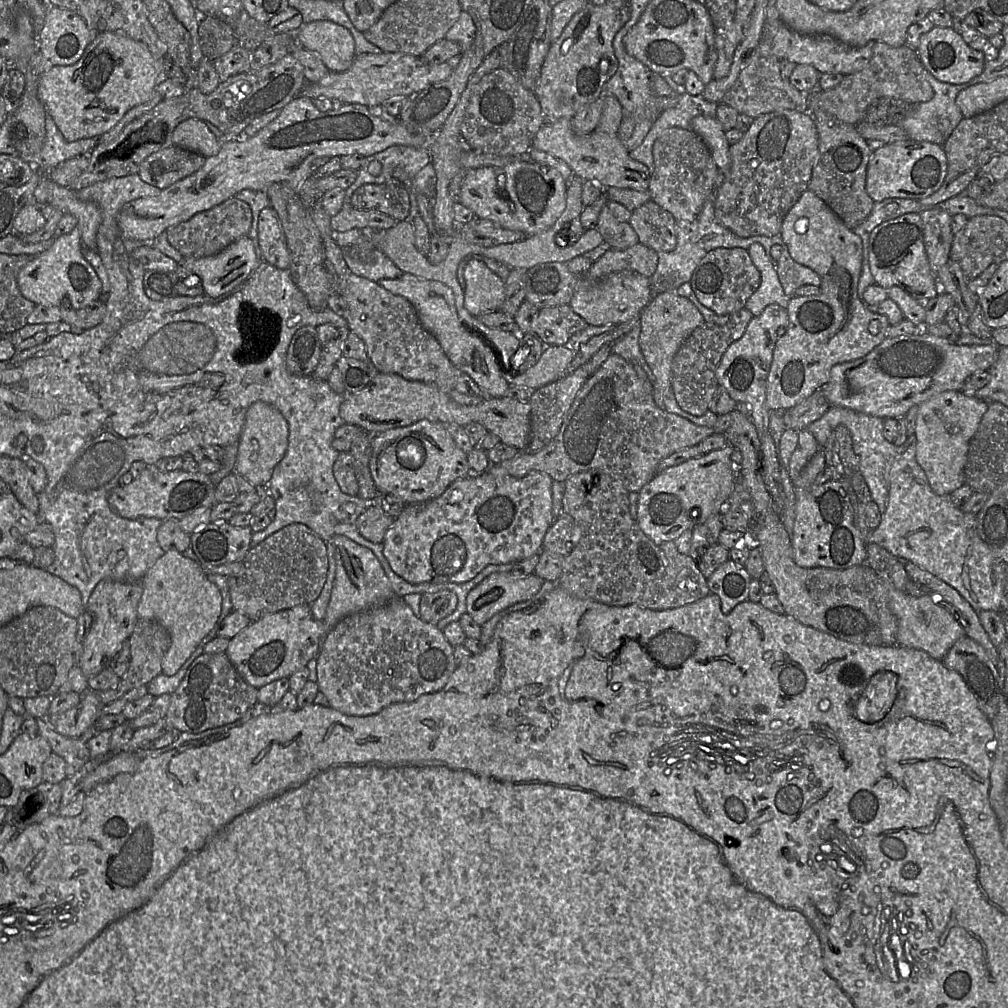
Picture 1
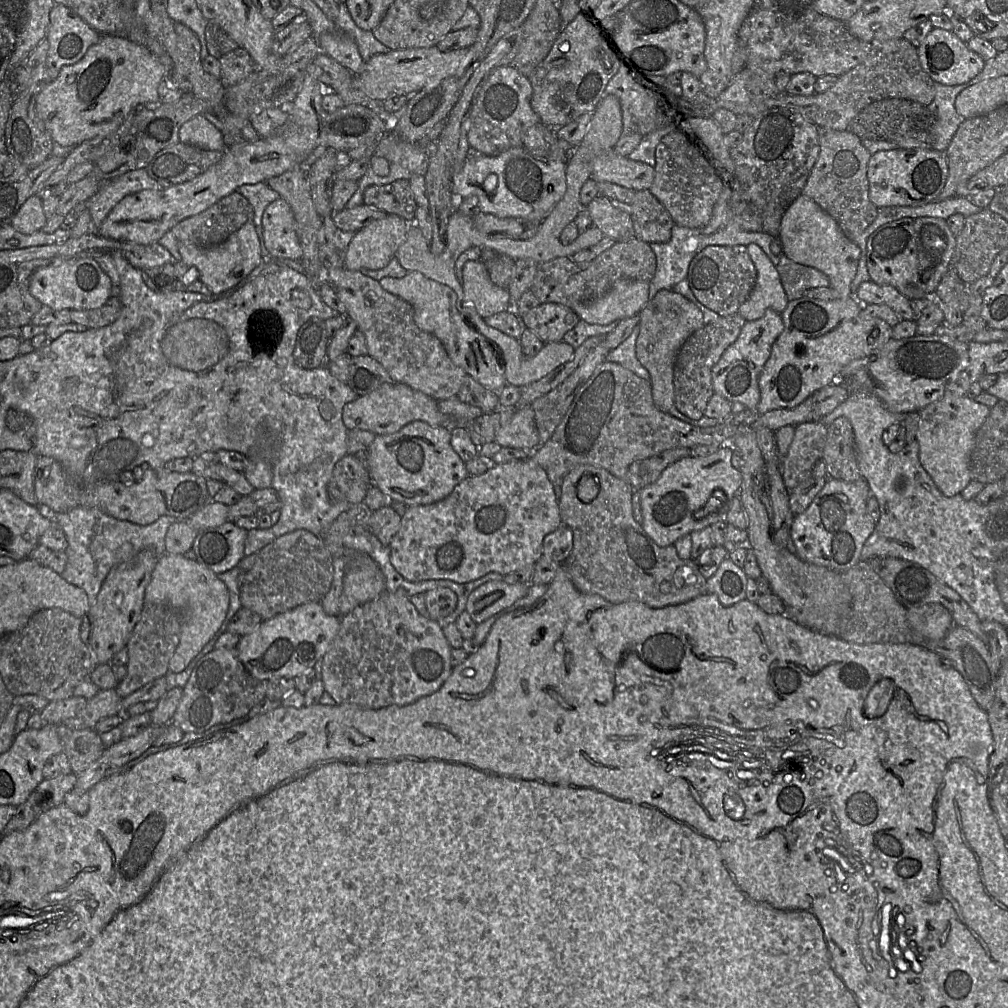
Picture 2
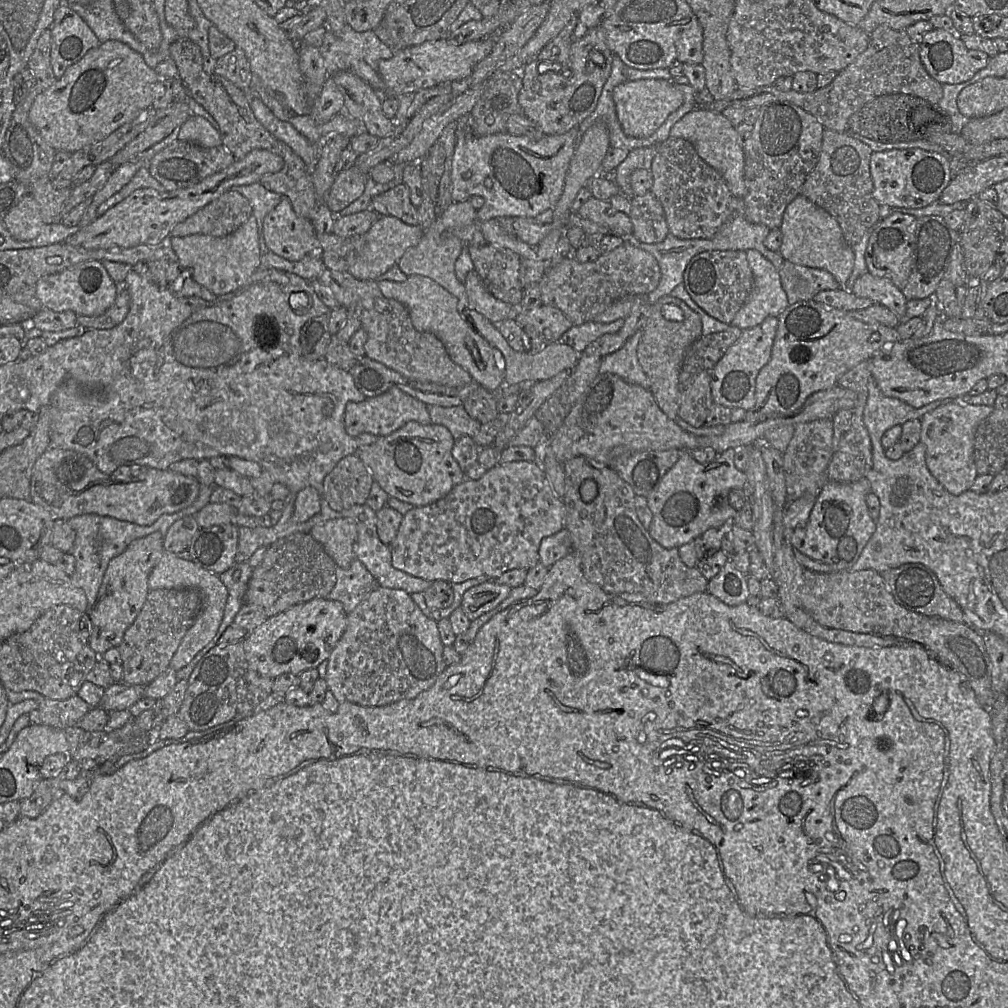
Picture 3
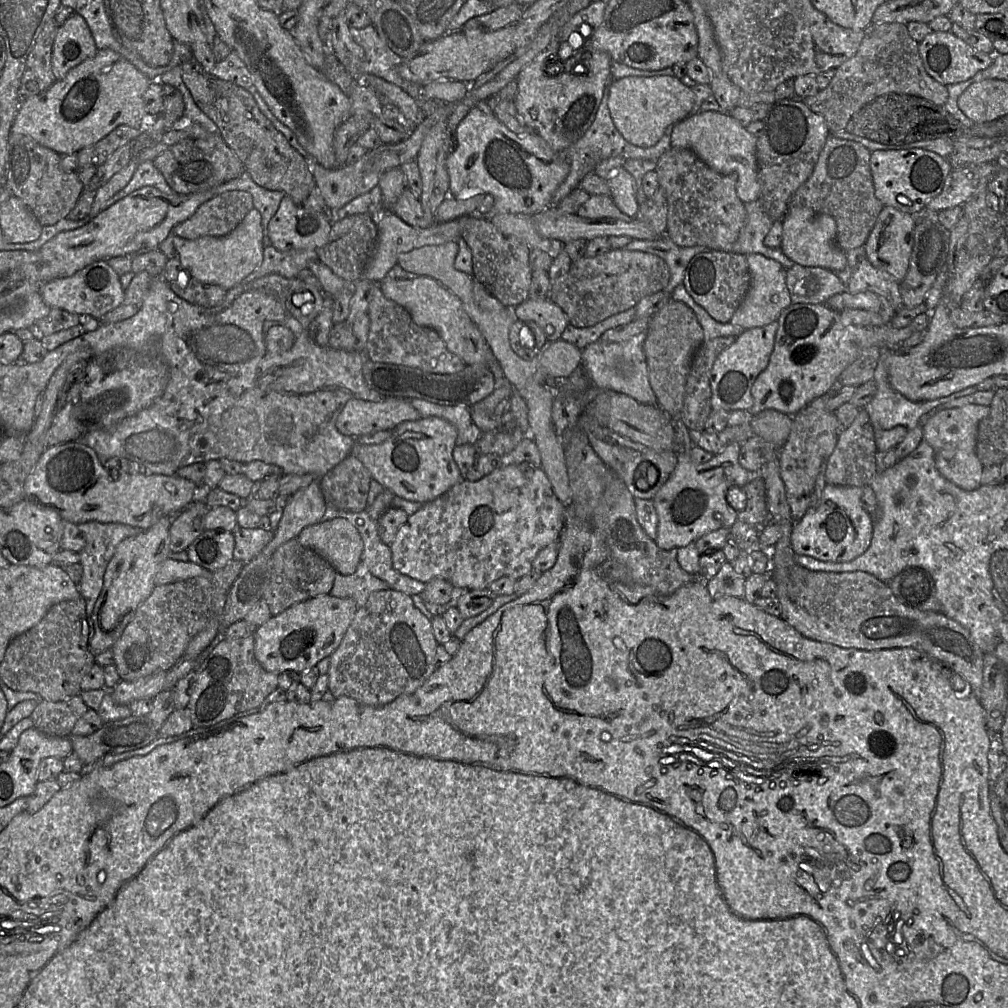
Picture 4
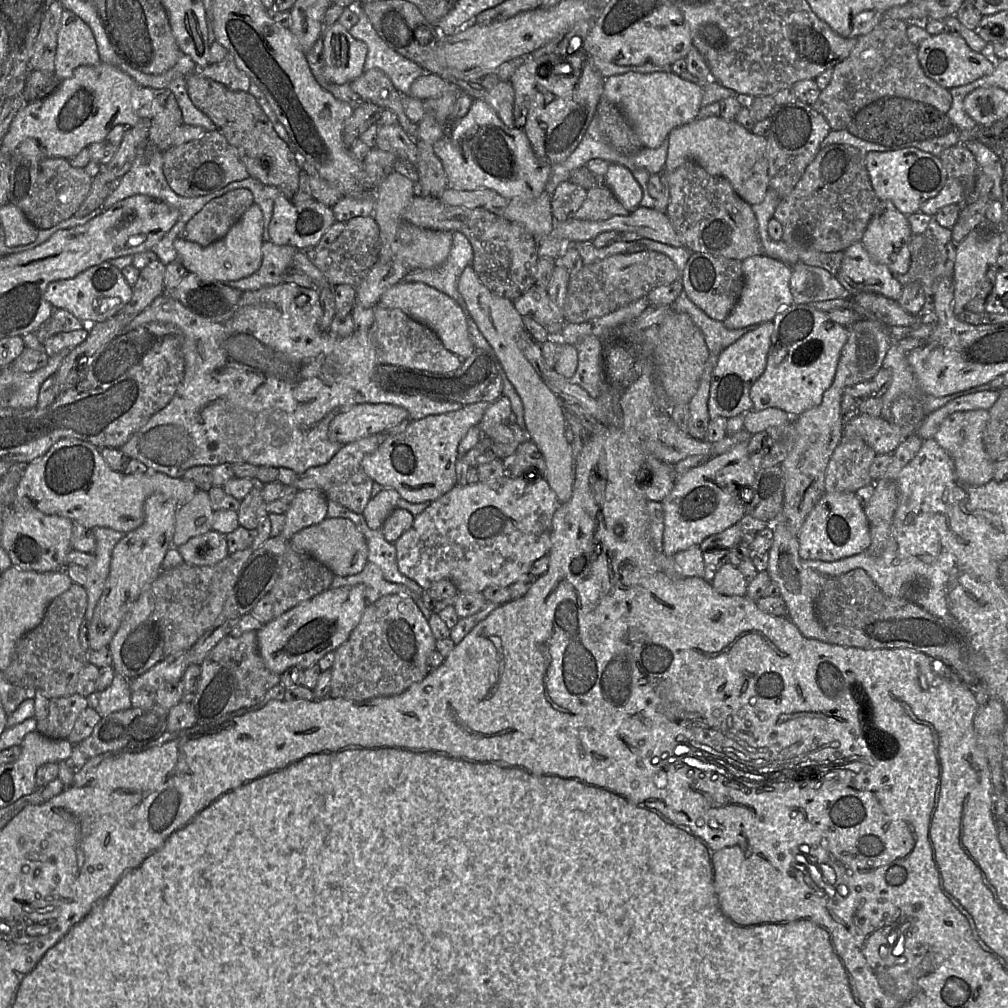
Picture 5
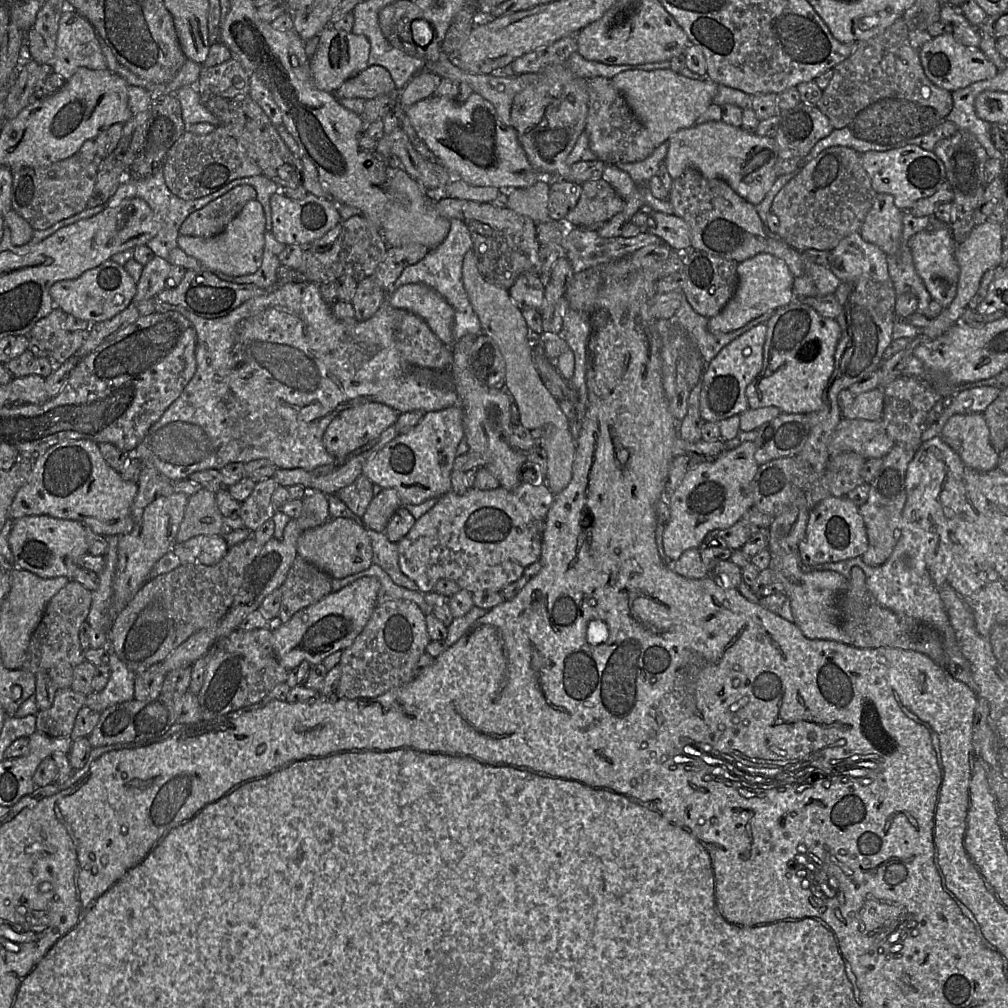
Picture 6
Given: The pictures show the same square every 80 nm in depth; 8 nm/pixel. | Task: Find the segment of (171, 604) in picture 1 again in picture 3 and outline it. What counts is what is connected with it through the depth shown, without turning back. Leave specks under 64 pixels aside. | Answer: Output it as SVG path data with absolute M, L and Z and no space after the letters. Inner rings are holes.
M166 551L150 573L148 586L150 590L191 588L198 590L203 597L201 612L184 635L170 662L169 667L178 671L189 664L195 655L214 638L223 619L228 590L217 574L198 566L192 560L184 560L175 553Z

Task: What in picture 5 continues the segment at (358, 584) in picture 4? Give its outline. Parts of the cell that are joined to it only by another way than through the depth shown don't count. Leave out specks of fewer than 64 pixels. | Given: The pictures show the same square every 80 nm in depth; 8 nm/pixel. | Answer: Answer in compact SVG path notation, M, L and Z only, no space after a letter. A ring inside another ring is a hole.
M367 562L363 570L350 576L334 575L331 587L338 589L345 586L355 586L362 584L365 586L365 600L368 604L374 603L384 595L399 594L408 595L413 600L418 599L417 595L408 587L398 583L392 583L385 579L381 569L374 563Z

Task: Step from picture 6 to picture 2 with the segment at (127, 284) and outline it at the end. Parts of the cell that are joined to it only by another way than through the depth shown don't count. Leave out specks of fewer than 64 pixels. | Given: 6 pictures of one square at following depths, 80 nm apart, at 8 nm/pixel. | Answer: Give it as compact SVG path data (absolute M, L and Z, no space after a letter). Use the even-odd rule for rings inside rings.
M93 258L54 262L35 270L29 281L30 293L42 305L54 310L89 310L101 307L111 296L112 283Z

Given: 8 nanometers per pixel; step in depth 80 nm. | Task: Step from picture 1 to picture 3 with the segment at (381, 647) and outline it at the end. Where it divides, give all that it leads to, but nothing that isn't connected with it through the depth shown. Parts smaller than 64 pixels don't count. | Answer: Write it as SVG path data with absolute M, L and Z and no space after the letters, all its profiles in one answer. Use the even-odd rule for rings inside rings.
M377 587L347 614L345 631L328 658L325 680L328 689L339 702L384 706L402 699L411 699L429 689L447 667L443 659L443 648L437 622L426 617L407 592Z

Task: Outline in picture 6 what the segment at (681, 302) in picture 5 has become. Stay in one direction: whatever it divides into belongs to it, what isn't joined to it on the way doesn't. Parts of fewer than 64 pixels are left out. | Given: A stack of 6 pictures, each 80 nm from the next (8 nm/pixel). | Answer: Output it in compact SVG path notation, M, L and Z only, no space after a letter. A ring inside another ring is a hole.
M684 296L673 321L688 337L690 344L700 351L705 364L709 365L723 348L757 325L767 323L774 314L775 311L766 313L752 320L743 328L730 333L713 334L708 329L710 318L698 314Z

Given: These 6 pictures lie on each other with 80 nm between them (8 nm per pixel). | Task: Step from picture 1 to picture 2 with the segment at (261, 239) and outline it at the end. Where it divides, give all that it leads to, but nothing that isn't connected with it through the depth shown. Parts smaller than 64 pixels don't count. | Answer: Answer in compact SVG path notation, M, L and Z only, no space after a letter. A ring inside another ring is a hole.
M282 198L270 203L262 215L262 231L270 259L301 260L303 256L290 205Z

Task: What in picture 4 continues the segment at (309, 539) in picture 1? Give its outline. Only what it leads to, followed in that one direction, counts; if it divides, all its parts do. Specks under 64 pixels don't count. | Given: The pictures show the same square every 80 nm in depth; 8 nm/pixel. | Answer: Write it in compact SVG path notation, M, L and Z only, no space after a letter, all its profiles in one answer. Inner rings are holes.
M297 538L291 539L271 555L270 580L262 598L267 602L272 616L275 616L299 602L329 594L335 575L336 570L324 557L301 545Z

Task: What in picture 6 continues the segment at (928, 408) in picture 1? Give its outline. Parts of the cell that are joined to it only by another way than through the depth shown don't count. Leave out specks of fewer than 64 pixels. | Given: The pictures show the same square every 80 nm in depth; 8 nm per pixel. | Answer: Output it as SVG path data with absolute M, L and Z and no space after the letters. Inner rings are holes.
M956 414L948 419L940 434L963 463L978 472L997 468L999 453L990 443L990 433L983 414Z

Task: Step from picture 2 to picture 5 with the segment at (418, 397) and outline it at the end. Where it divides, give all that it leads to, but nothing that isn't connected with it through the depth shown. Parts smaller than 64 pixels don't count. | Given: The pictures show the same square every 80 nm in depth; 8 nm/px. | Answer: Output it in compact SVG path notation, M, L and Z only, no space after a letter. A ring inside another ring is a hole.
M385 403L357 404L333 418L328 437L333 442L347 445L381 434L408 418L409 412L400 406Z

